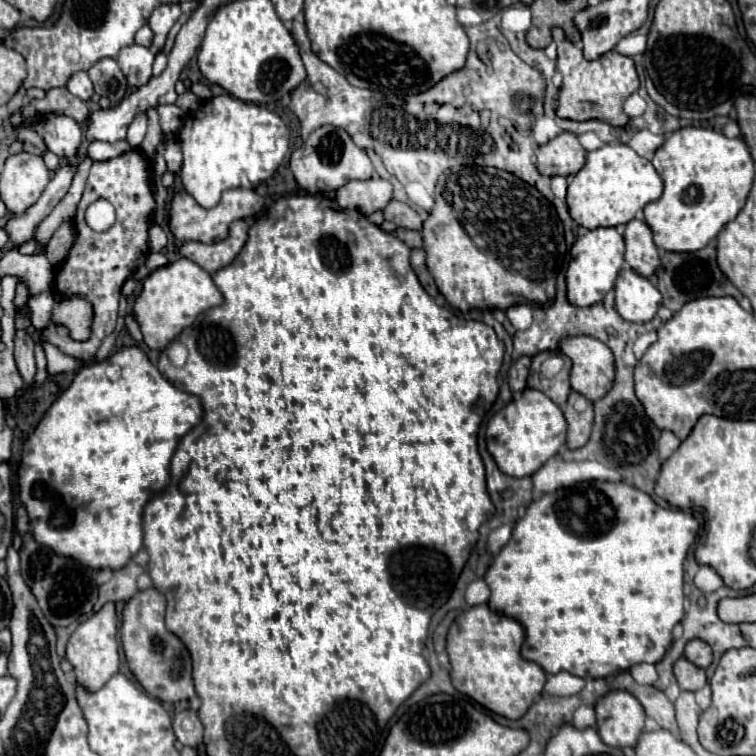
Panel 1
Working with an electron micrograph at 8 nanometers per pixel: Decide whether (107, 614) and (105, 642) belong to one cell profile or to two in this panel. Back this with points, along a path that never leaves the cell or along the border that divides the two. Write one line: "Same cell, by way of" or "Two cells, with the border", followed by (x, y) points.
Same cell, by way of (104, 641)

